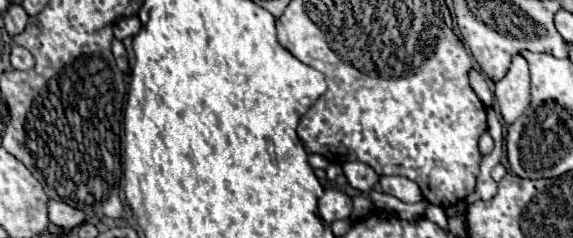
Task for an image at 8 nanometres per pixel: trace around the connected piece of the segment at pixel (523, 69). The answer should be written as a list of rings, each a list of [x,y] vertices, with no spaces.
[[[521,55],[513,57],[507,75],[497,83],[495,99],[507,123],[513,123],[529,107],[529,67]]]

